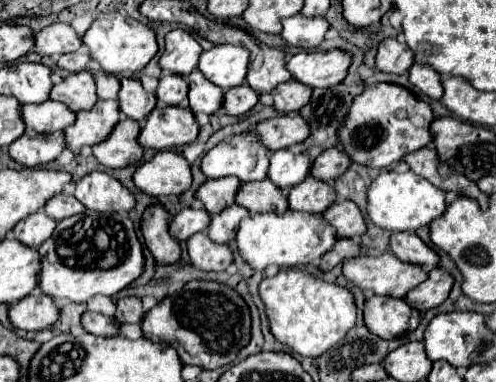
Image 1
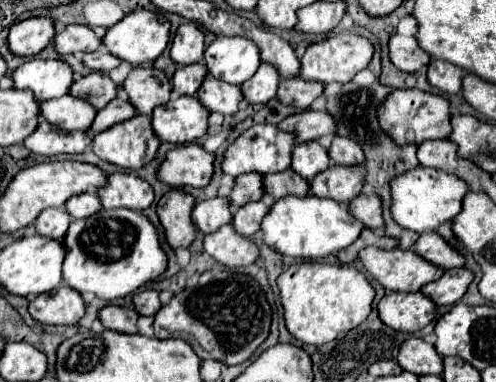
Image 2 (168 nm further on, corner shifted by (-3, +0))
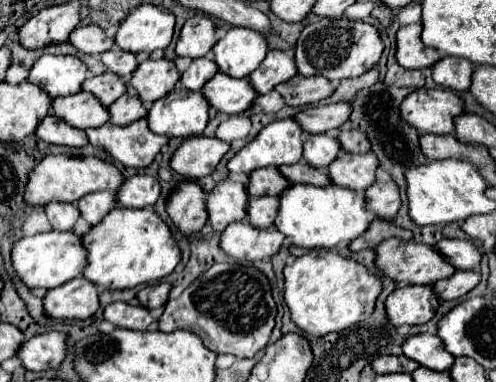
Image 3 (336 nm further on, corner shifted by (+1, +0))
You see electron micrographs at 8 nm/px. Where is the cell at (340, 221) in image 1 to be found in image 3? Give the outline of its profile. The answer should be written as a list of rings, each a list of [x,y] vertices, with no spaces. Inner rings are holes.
[[[393,181],[389,183],[373,183],[367,191],[365,191],[365,207],[367,211],[375,213],[379,219],[391,221],[397,211],[399,211],[401,199],[399,199],[399,189]]]

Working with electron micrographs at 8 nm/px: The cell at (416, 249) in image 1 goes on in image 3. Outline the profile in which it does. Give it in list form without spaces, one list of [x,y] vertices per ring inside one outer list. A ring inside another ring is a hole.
[[[441,239],[433,245],[435,251],[439,251],[455,269],[475,269],[479,265],[479,251],[471,241],[459,241],[459,239]]]

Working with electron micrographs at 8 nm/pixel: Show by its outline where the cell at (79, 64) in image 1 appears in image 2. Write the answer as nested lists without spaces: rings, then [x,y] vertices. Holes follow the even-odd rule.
[[[102,44],[97,50],[87,53],[87,55],[83,57],[83,63],[85,63],[89,69],[97,69],[97,71],[109,73],[111,69],[119,67],[123,61],[117,59],[115,55],[111,55],[111,53],[107,51],[107,47]]]

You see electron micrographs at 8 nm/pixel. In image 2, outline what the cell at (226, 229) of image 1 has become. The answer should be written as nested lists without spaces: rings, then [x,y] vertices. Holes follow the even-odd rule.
[[[255,201],[249,205],[243,205],[233,213],[233,227],[239,235],[251,237],[261,229],[261,219],[269,213],[269,205],[263,201]]]

